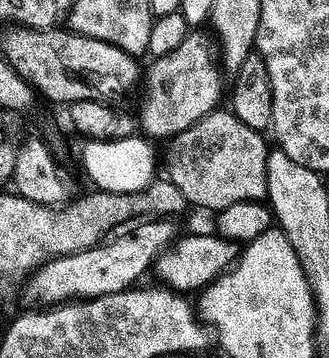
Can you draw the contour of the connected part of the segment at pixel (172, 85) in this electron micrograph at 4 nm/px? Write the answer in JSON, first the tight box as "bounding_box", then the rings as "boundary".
{"bounding_box":[140,30,226,142],"boundary":[[[196,30],[189,33],[182,44],[174,52],[157,58],[152,66],[147,67],[144,82],[148,86],[148,102],[143,114],[140,114],[140,124],[144,128],[145,137],[154,142],[171,141],[178,134],[192,129],[202,118],[219,109],[222,92],[226,84],[222,82],[223,73],[219,63],[214,62],[216,52],[213,41]]]}

